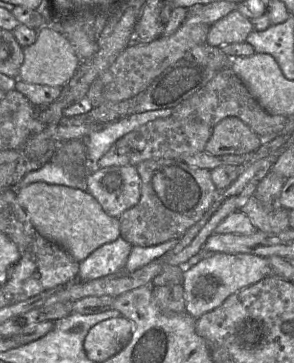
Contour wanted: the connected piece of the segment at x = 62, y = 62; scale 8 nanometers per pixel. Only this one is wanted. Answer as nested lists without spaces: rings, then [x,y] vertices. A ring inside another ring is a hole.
[[[48,24],[38,29],[36,41],[23,48],[23,52],[24,61],[18,78],[26,83],[62,88],[71,80],[80,64],[68,39]]]

